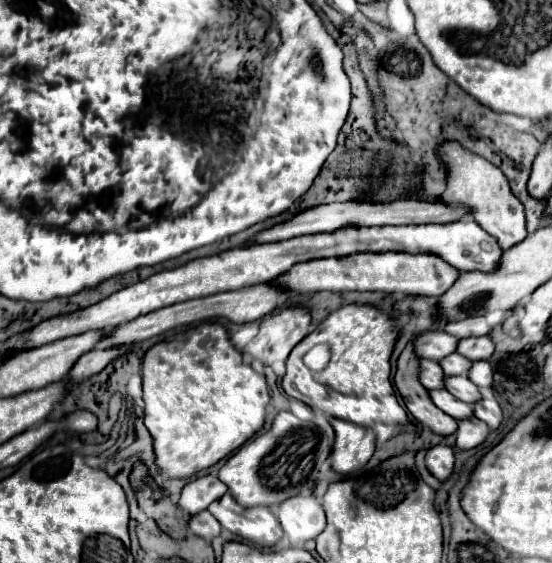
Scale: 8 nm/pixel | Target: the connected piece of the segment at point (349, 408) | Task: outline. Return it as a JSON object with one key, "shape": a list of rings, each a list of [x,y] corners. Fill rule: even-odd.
{"shape":[[[356,303],[344,305],[344,307],[336,309],[326,321],[322,321],[312,333],[308,333],[292,349],[292,353],[286,361],[286,375],[282,379],[282,387],[290,397],[304,401],[312,409],[318,409],[318,411],[338,417],[338,419],[352,421],[356,425],[372,427],[372,423],[376,423],[376,421],[388,423],[388,425],[404,425],[408,421],[408,417],[406,417],[406,411],[398,405],[394,387],[390,383],[390,357],[392,357],[392,351],[394,351],[398,339],[400,339],[400,329],[396,327],[396,321],[388,311],[382,311],[374,305],[356,305]],[[318,343],[332,345],[332,359],[324,371],[310,371],[308,367],[304,367],[302,357]]]}

